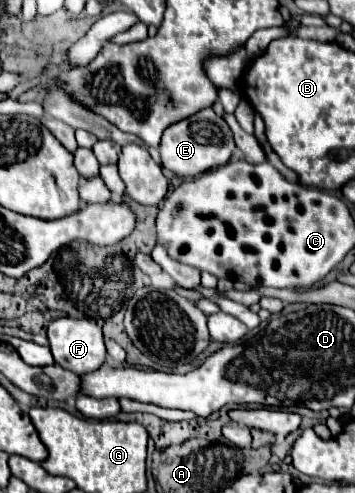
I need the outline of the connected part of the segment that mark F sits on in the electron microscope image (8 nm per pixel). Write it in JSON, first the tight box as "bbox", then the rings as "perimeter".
{"bbox":[47,318,105,374],"perimeter":[[[57,318],[47,328],[53,358],[73,374],[87,374],[105,364],[105,344],[99,326],[91,320]]]}

